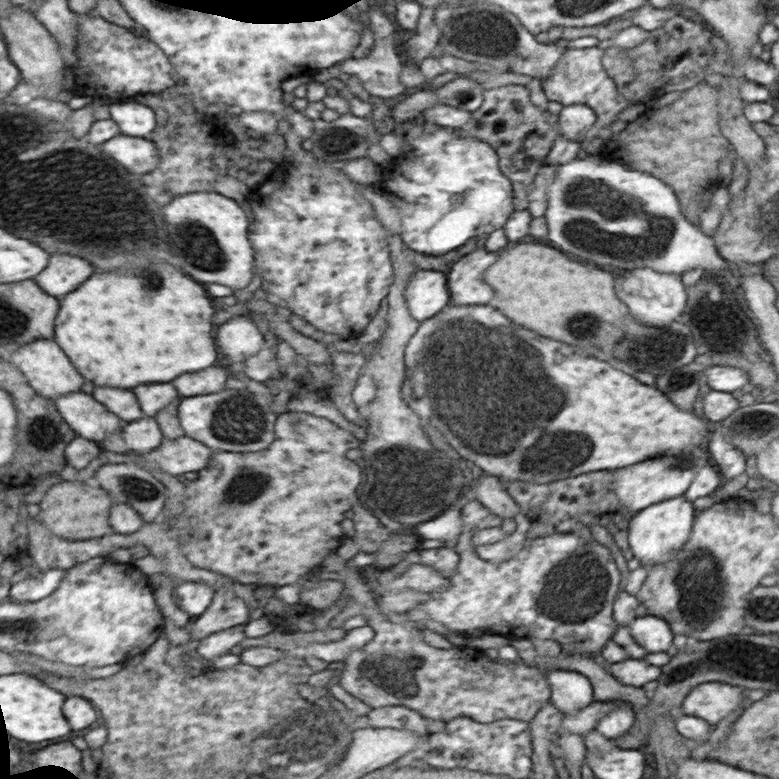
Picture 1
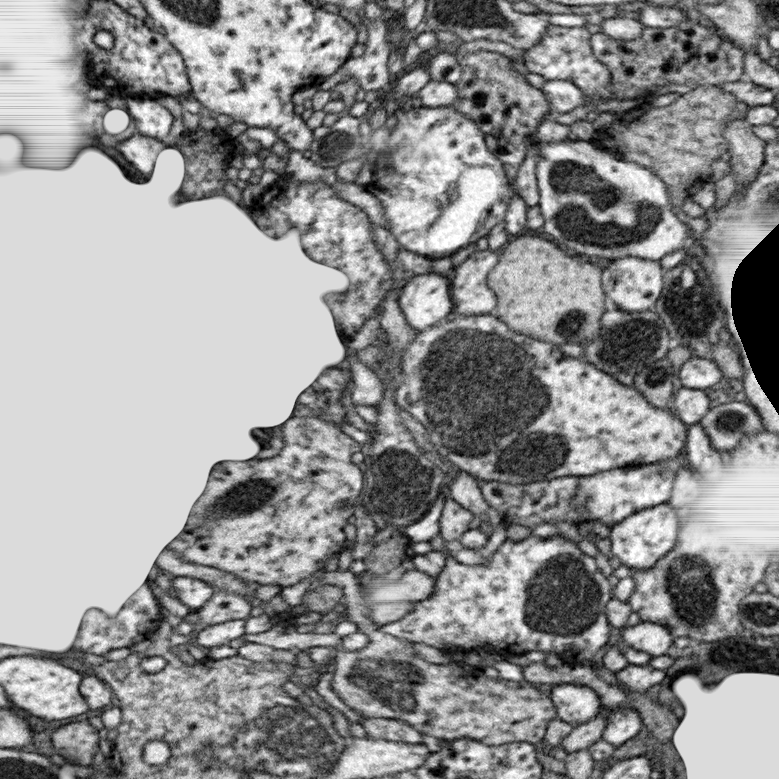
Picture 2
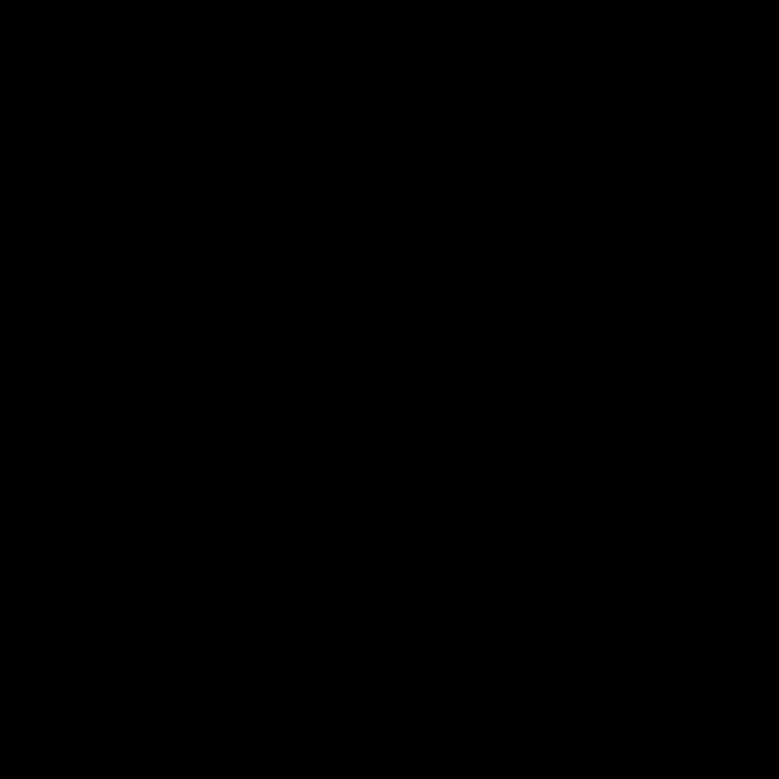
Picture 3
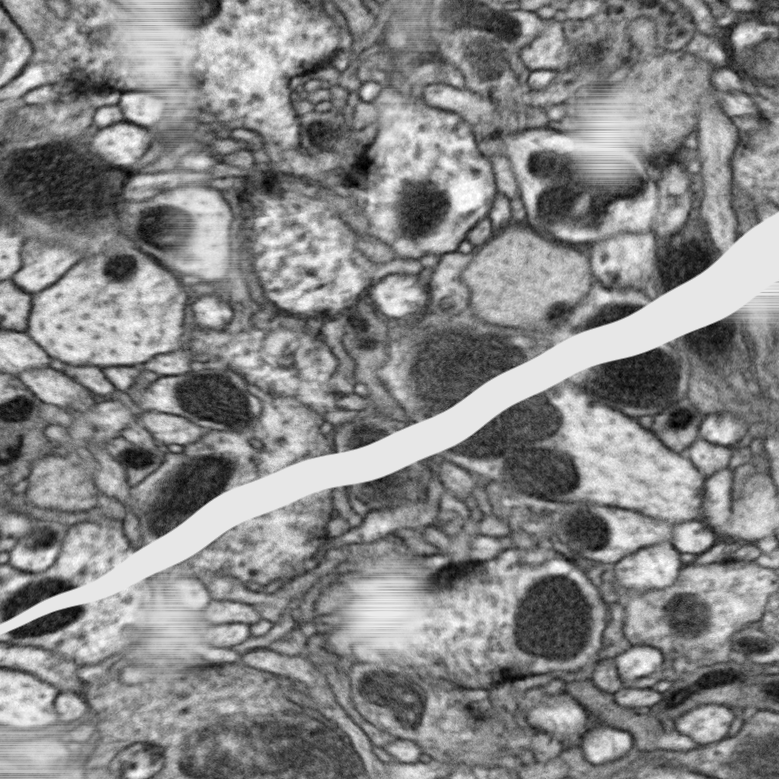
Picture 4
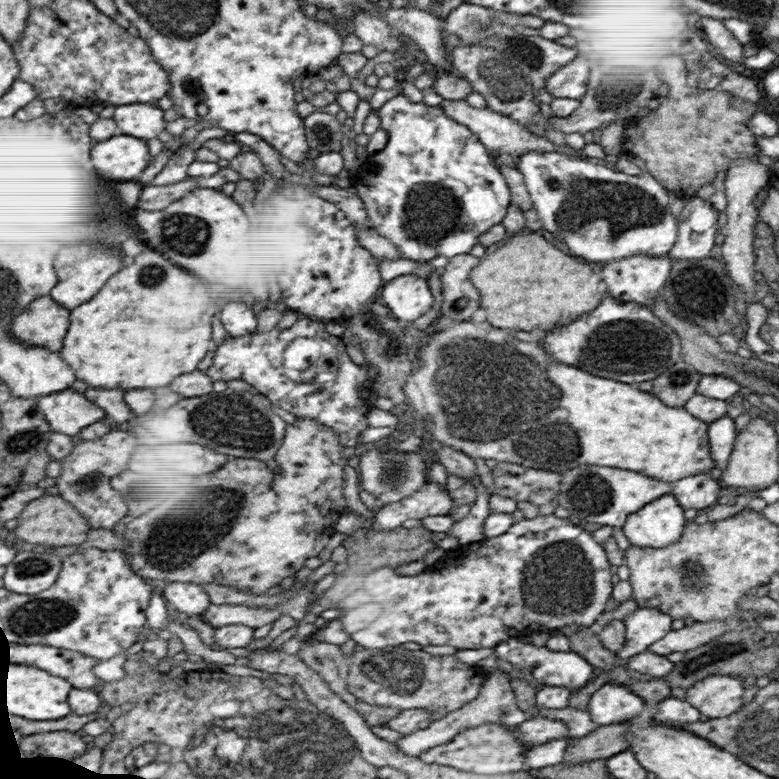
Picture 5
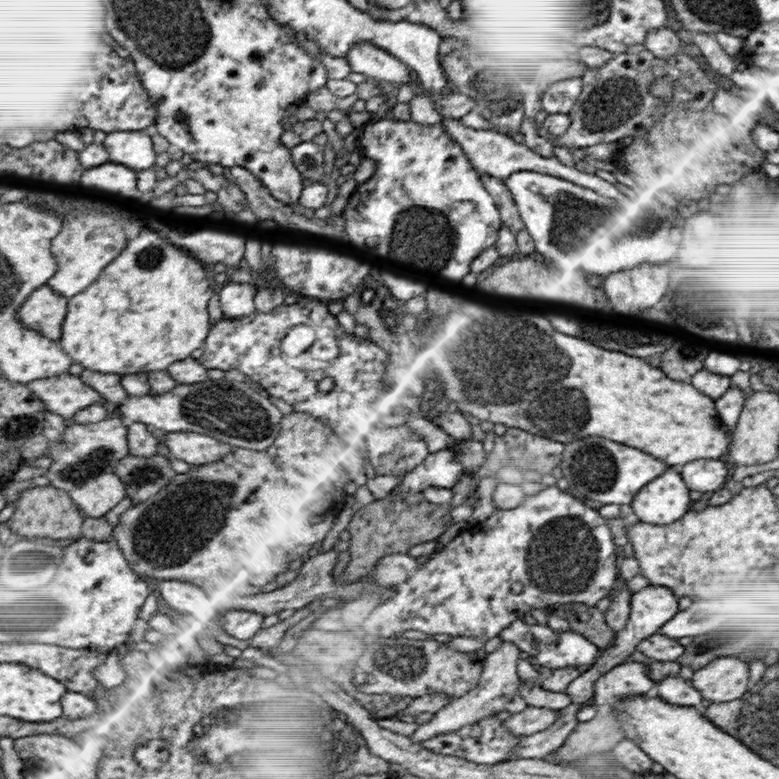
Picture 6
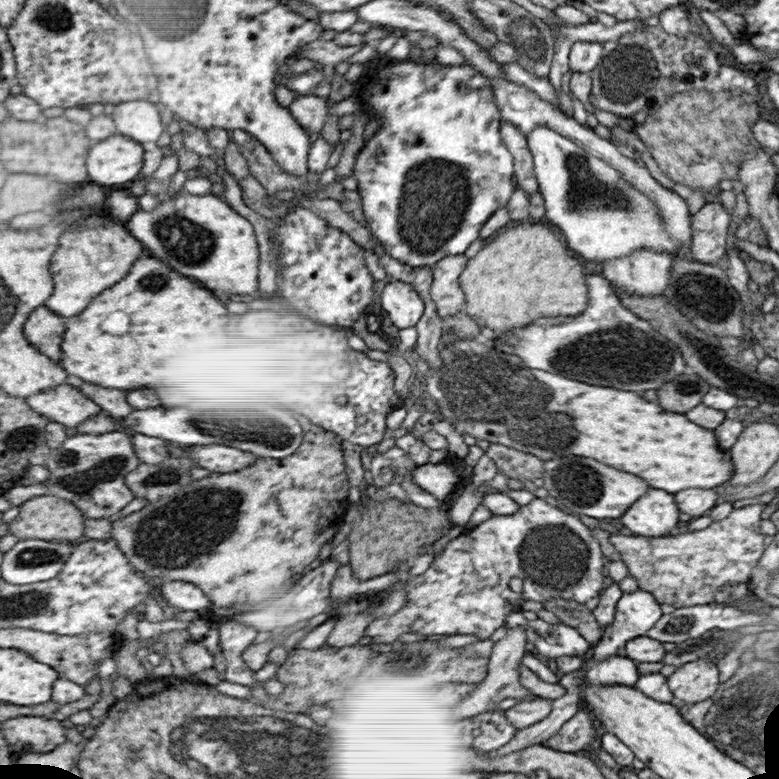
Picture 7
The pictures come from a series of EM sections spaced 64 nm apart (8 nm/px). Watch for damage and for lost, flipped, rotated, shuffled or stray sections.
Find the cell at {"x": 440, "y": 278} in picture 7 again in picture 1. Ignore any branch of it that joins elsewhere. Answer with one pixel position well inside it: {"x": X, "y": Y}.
{"x": 467, "y": 277}

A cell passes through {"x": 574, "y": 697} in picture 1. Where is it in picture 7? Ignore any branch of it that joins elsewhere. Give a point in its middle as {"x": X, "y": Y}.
{"x": 549, "y": 639}

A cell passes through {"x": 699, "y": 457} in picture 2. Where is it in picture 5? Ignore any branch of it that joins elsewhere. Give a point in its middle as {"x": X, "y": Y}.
{"x": 722, "y": 432}

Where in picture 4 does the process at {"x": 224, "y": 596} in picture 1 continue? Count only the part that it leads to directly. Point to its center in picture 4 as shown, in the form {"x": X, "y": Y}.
{"x": 220, "y": 612}

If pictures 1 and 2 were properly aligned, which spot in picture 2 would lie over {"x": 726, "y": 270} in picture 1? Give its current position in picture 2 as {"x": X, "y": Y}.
{"x": 702, "y": 257}

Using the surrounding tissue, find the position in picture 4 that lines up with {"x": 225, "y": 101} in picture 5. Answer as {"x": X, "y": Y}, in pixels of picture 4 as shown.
{"x": 225, "y": 96}

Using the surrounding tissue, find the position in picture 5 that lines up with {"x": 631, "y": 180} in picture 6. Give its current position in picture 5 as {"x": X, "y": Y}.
{"x": 637, "y": 158}

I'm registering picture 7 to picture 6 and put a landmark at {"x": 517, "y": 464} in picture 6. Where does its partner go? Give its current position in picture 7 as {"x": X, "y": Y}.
{"x": 503, "y": 477}

